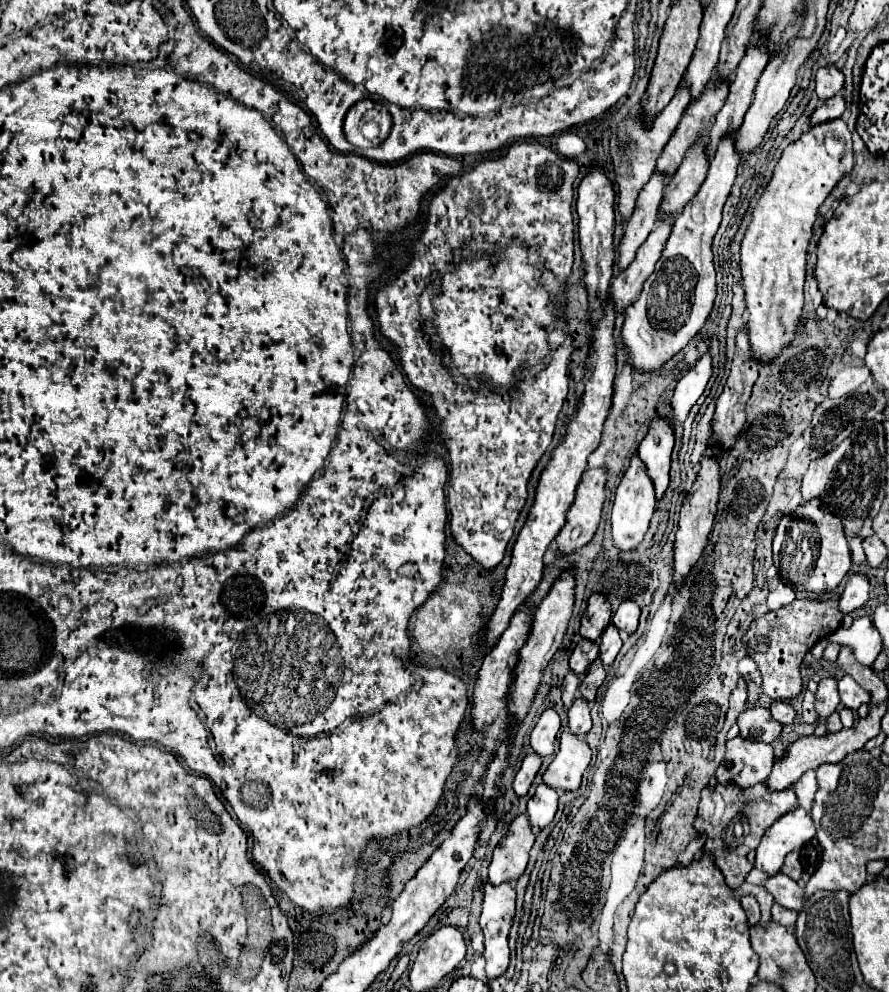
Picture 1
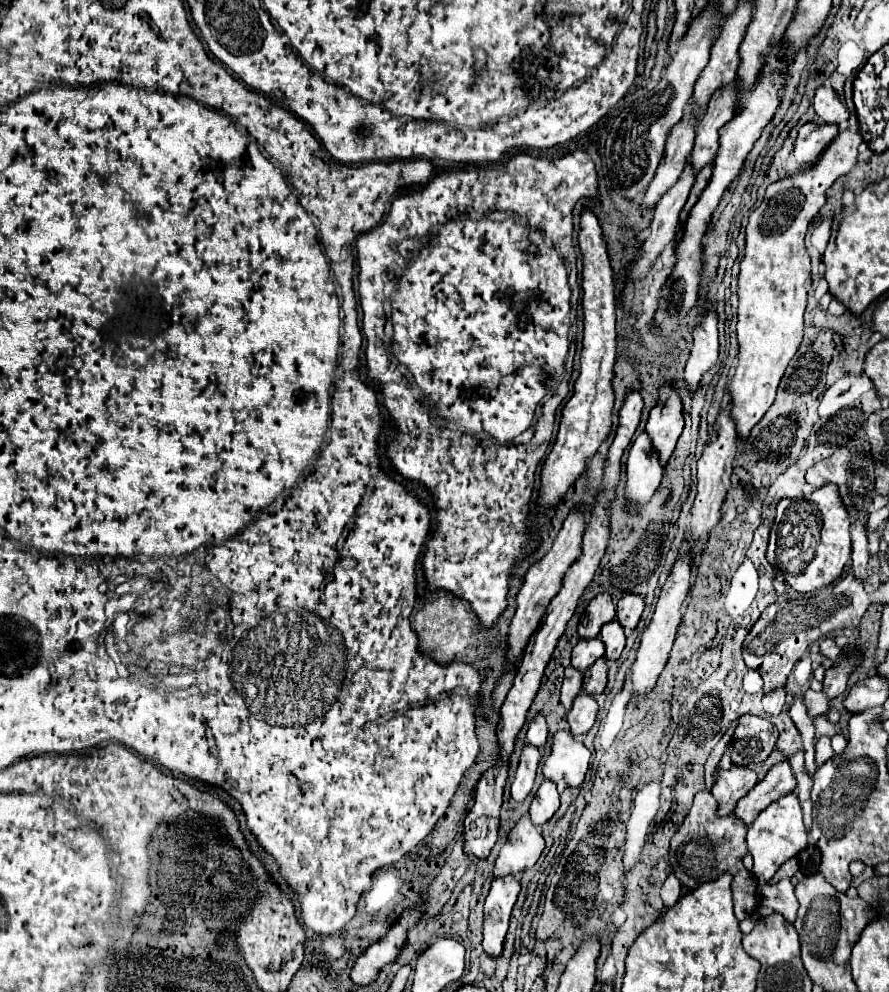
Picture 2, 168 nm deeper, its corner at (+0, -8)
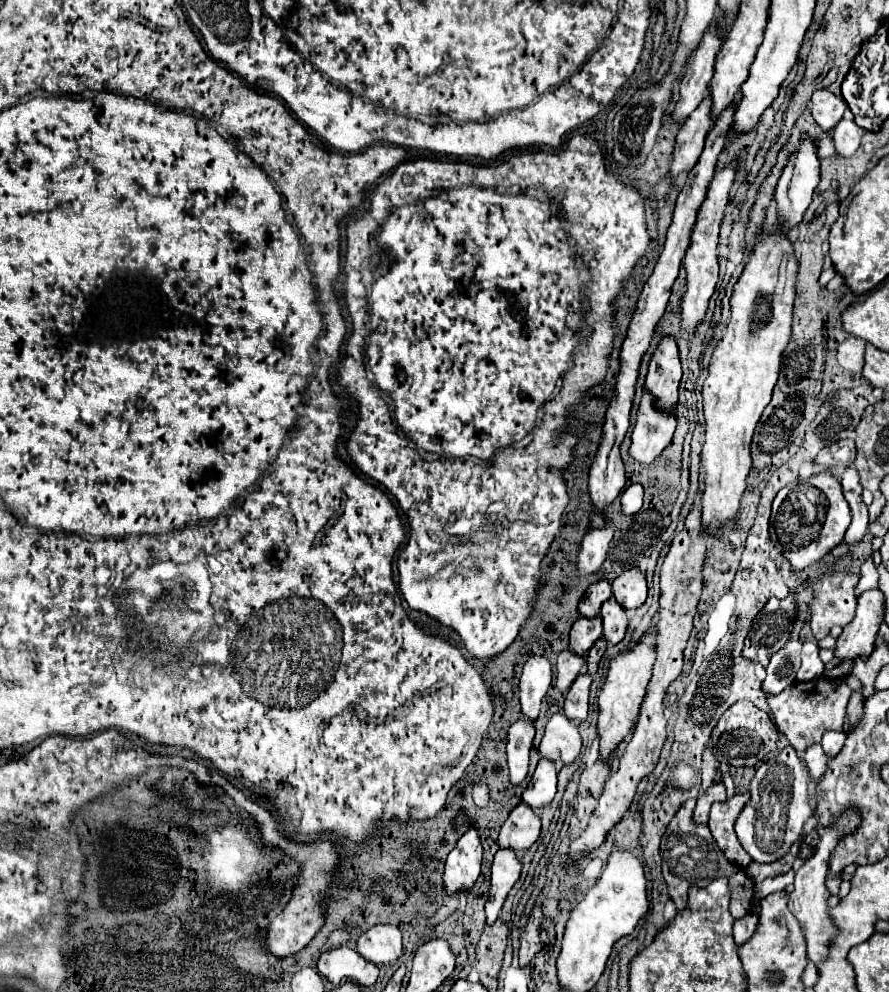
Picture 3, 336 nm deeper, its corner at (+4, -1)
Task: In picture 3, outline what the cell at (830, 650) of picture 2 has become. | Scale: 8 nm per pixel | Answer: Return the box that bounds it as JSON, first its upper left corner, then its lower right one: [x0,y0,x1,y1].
[811,573,859,639]

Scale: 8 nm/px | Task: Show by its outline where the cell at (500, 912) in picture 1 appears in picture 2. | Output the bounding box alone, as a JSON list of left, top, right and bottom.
[483,876,521,956]

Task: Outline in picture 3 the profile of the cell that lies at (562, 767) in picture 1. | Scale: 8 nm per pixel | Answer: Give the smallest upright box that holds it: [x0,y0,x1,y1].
[539,715,581,767]

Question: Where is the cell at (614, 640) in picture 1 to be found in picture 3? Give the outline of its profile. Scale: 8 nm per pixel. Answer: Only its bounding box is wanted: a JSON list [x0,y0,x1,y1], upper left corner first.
[601,597,627,645]

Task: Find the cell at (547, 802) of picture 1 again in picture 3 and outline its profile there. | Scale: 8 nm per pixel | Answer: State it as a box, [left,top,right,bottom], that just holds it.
[523,759,557,809]

